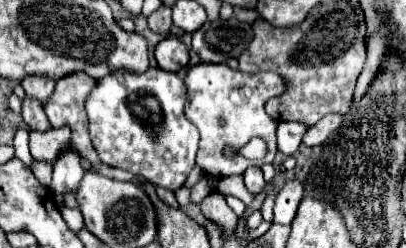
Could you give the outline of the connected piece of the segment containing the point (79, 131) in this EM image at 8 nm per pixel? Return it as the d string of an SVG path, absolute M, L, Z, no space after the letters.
M71 74L69 78L61 78L57 80L57 86L55 86L55 92L53 92L53 98L49 100L49 106L45 106L45 114L51 122L53 128L61 128L61 126L69 126L71 128L71 134L73 134L73 142L81 154L81 158L85 158L95 172L99 172L101 176L107 176L107 178L115 178L115 180L127 180L127 182L137 182L137 178L125 170L117 170L113 166L105 166L99 158L97 158L97 152L93 150L93 144L91 144L91 138L89 138L89 128L87 128L87 114L85 114L85 98L91 94L91 90L97 86L97 82L93 78L89 78L87 74Z

